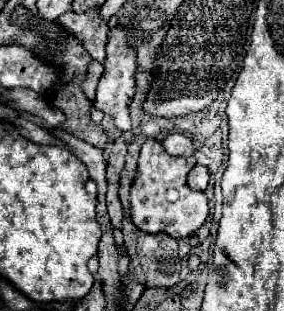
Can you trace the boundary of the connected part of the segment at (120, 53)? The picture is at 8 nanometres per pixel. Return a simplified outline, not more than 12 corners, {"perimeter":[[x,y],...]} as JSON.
{"perimeter":[[121,28],[109,32],[95,108],[131,130],[135,50]]}

